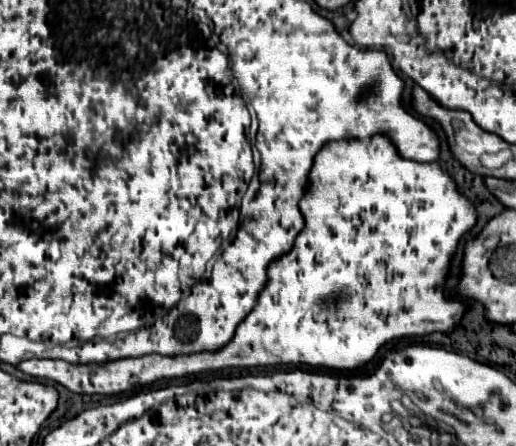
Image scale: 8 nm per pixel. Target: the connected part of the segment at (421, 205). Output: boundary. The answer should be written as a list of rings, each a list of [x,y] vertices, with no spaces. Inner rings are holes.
[[[376,137],[328,143],[318,153],[310,173],[312,185],[306,193],[308,197],[300,201],[300,211],[306,219],[304,231],[298,235],[292,251],[270,265],[270,281],[260,295],[260,305],[256,305],[256,309],[252,309],[252,313],[238,325],[232,341],[216,353],[180,357],[151,354],[116,359],[104,365],[72,365],[60,359],[30,359],[22,361],[18,369],[30,377],[52,379],[74,393],[122,393],[132,387],[134,379],[140,383],[152,383],[158,379],[184,377],[224,367],[304,363],[312,367],[356,369],[368,363],[376,351],[392,339],[452,331],[460,323],[466,305],[446,295],[444,281],[450,259],[458,247],[458,239],[476,225],[476,207],[458,193],[450,179],[438,181],[438,175],[434,175],[442,171],[438,163],[406,161],[396,153],[388,137]]]

